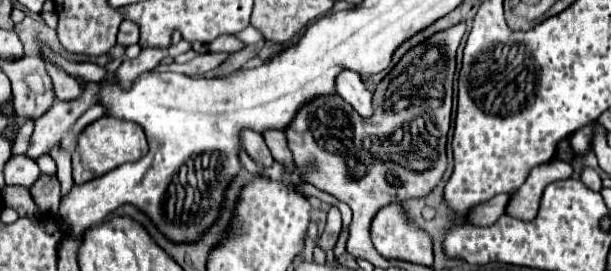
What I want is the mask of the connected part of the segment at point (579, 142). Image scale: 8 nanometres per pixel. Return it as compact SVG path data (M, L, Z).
M595 122L589 124L589 126L585 126L585 128L581 128L581 130L577 130L577 132L571 136L571 148L575 150L577 156L579 156L579 154L585 154L585 152L591 150L591 146L589 146L589 138L591 138L591 130L593 130L593 126L595 126Z

